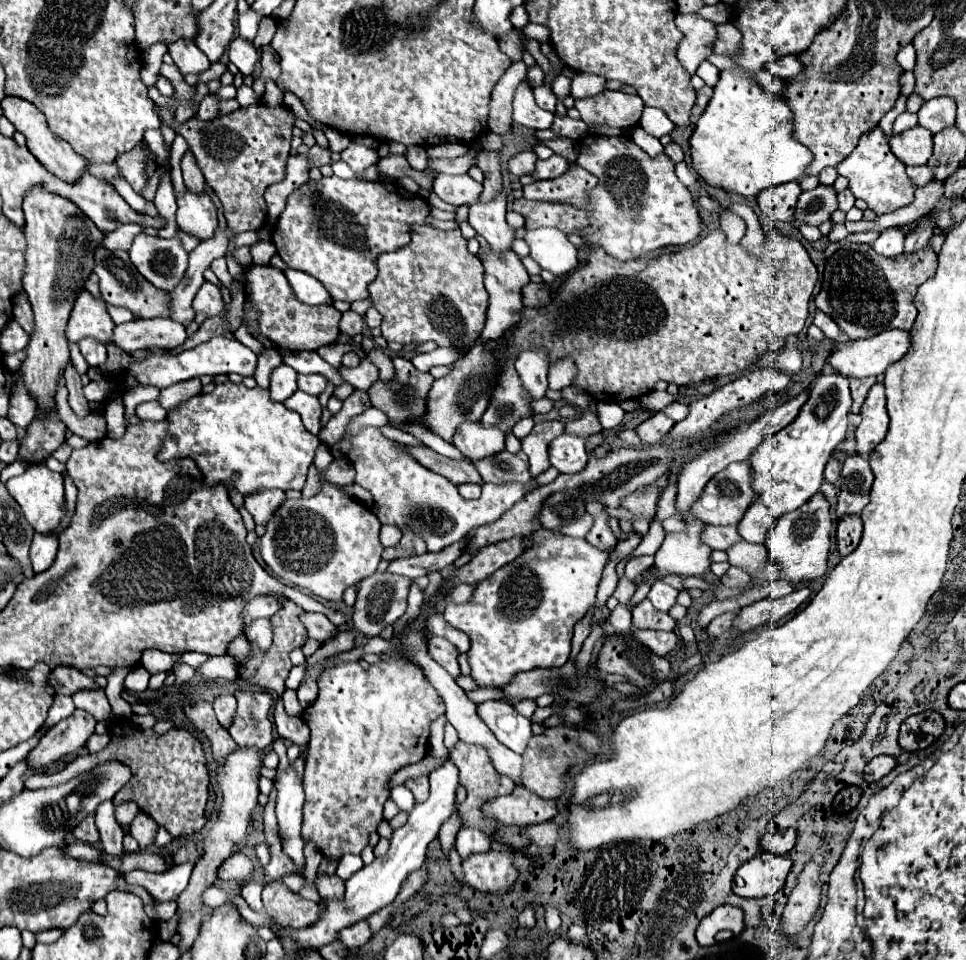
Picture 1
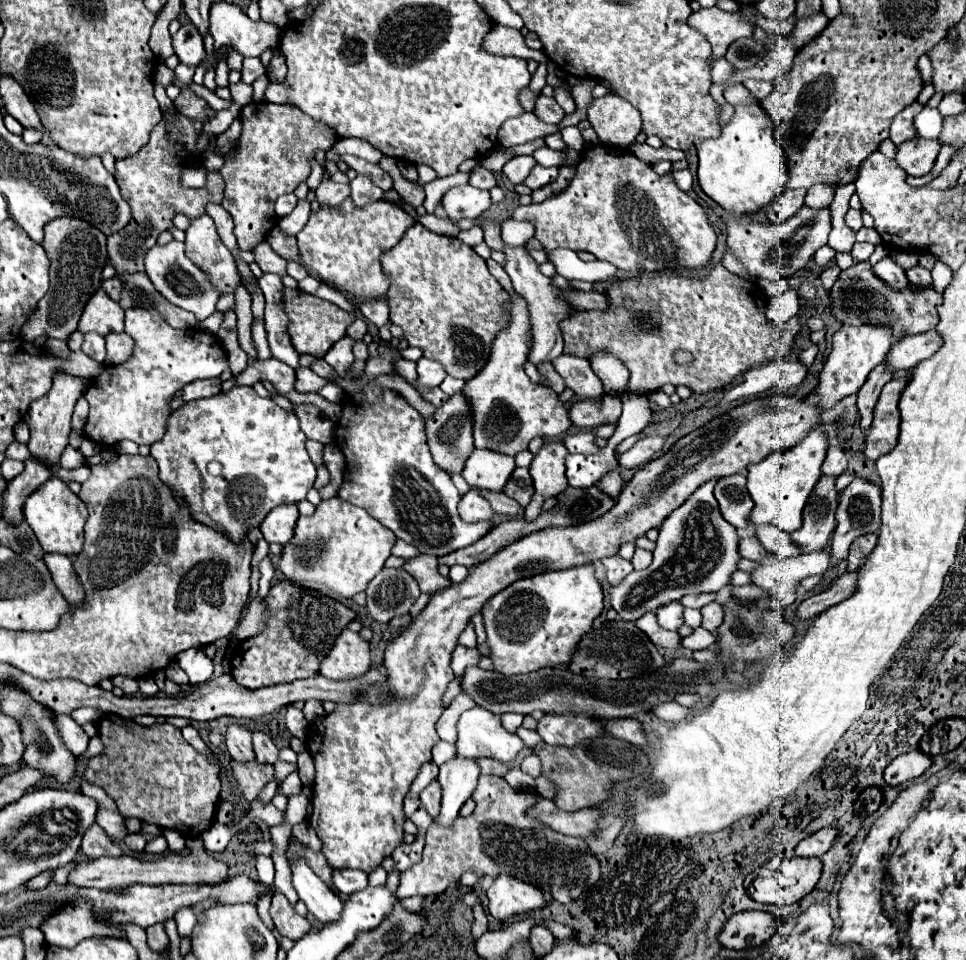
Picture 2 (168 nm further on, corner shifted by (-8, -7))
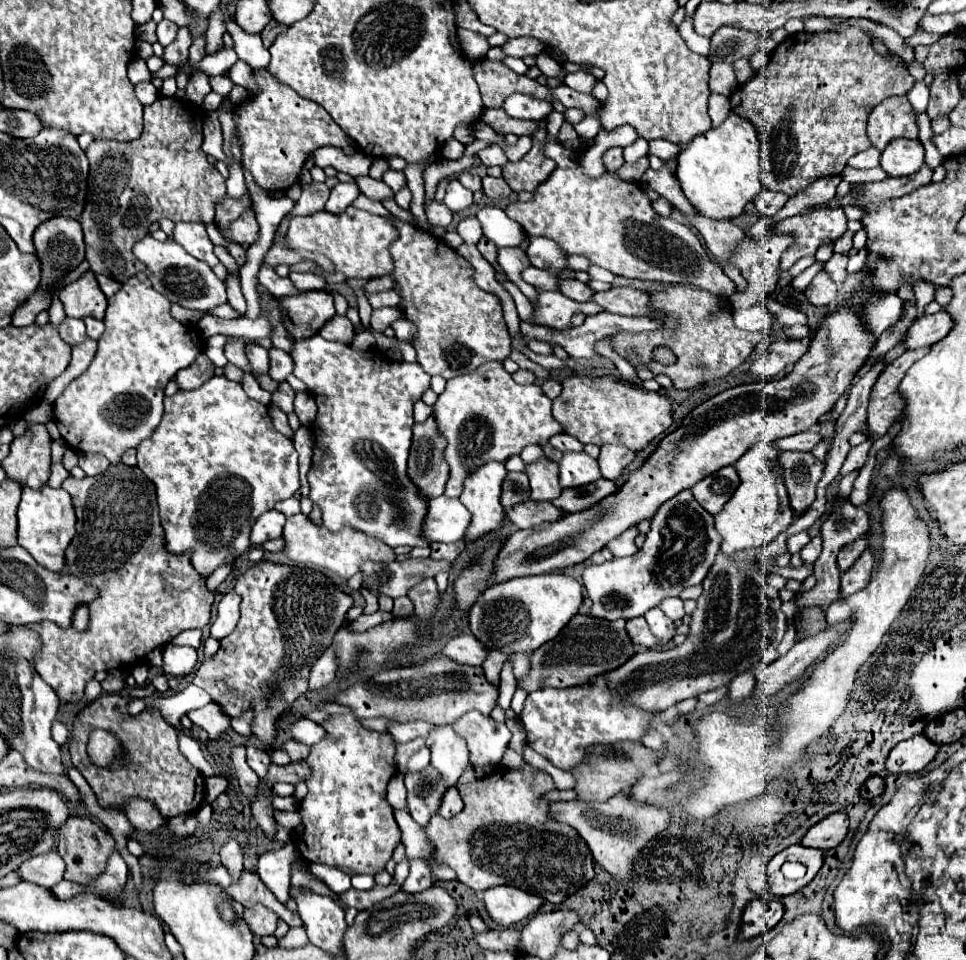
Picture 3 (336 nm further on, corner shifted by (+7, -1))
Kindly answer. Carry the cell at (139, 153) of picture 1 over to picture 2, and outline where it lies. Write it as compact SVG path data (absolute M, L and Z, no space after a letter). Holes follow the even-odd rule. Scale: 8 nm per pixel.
M178 114L174 118L174 124L168 124L162 120L152 130L150 142L140 152L116 162L114 178L120 186L122 196L132 206L132 216L134 216L134 220L132 220L132 224L128 224L128 228L122 228L120 232L116 232L108 238L108 258L114 264L118 274L144 270L144 262L142 262L144 252L156 244L156 238L160 232L164 232L172 226L174 214L182 212L182 214L194 218L194 216L204 214L204 206L208 202L222 202L224 180L220 178L218 172L208 172L208 186L204 190L184 190L180 186L182 166L196 162L194 142L200 132L202 132L202 122L190 120L182 114Z

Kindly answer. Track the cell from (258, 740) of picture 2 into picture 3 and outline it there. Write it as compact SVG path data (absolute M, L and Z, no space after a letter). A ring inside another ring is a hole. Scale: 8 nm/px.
M247 746L247 762L249 762L249 766L257 772L257 776L265 780L267 770L269 770L269 764L271 764L269 754L267 754L265 750L257 750L257 748L253 748L253 746Z

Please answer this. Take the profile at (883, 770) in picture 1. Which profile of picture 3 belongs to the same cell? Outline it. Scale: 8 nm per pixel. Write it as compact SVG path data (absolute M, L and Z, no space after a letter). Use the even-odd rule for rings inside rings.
M923 734L899 742L887 758L887 772L895 772L895 774L921 772L935 758L937 750L939 746Z

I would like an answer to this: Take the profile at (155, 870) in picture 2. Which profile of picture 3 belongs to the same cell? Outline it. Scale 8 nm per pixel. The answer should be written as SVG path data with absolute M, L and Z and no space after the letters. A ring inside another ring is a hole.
M49 850L45 854L33 856L27 862L23 862L17 868L17 872L19 872L21 882L33 882L37 886L49 888L49 886L63 880L65 862L61 862L61 858L55 850Z

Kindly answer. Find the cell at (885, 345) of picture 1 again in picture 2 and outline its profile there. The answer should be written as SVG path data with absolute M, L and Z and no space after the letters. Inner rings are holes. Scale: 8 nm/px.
M934 330L924 332L920 336L904 336L890 346L884 358L886 372L910 370L914 364L934 356L938 348L940 348L940 336L936 336Z

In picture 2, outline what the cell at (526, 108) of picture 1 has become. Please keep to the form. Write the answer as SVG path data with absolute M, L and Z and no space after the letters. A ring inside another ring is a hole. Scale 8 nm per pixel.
M540 64L538 70L536 70L536 74L532 76L528 88L530 88L532 94L540 94L540 90L544 88L544 84L546 84L546 64Z

